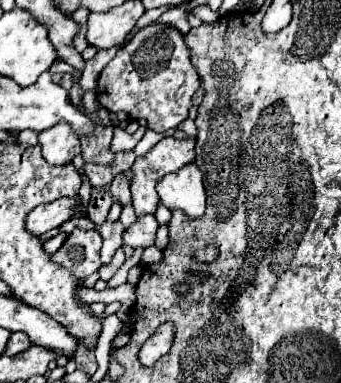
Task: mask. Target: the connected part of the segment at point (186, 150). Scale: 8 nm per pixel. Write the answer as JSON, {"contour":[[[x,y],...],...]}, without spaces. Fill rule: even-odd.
{"contour":[[[163,138],[157,142],[145,156],[137,158],[135,164],[131,166],[133,170],[133,182],[131,182],[131,192],[133,192],[133,208],[137,216],[141,214],[155,214],[159,198],[155,192],[157,180],[165,176],[167,172],[173,172],[185,162],[195,160],[195,140],[179,140],[179,138]]]}

